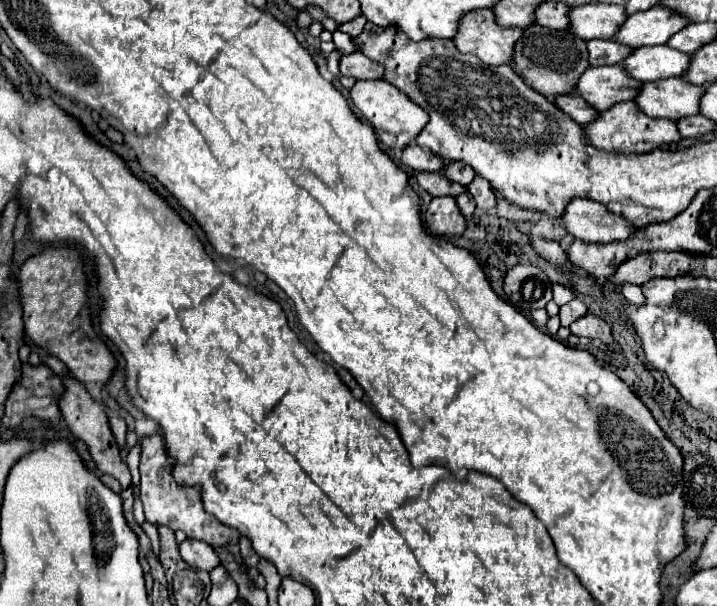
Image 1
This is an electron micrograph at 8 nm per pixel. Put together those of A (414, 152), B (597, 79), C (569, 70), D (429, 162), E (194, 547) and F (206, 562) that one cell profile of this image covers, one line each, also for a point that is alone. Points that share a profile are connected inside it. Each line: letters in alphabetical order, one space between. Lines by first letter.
A D
B
C
E F

